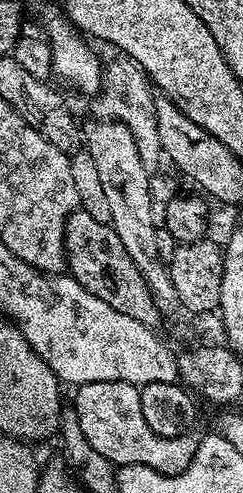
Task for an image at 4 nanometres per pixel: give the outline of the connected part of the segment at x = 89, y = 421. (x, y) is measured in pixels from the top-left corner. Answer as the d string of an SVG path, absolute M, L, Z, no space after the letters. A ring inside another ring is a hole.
M93 381L92 383L78 384L76 391L79 392L75 395L73 414L81 425L81 433L85 433L89 445L93 449L97 449L97 453L101 453L101 457L105 457L110 463L114 463L116 468L145 465L149 469L160 471L162 475L179 475L193 461L197 446L197 439L194 439L194 434L178 435L170 439L153 433L153 429L149 429L149 421L145 421L145 413L141 413L140 388L136 387L134 383Z

